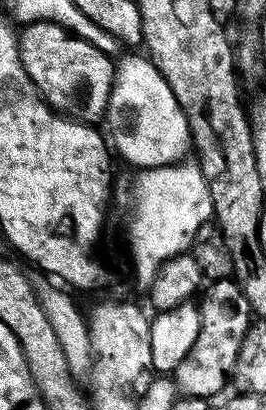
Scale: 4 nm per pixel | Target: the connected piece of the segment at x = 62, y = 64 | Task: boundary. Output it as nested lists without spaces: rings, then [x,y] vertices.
[[[55,22],[23,25],[18,36],[18,51],[24,72],[28,72],[32,84],[51,110],[87,124],[98,124],[105,119],[114,84],[115,63],[111,55],[69,34]]]

